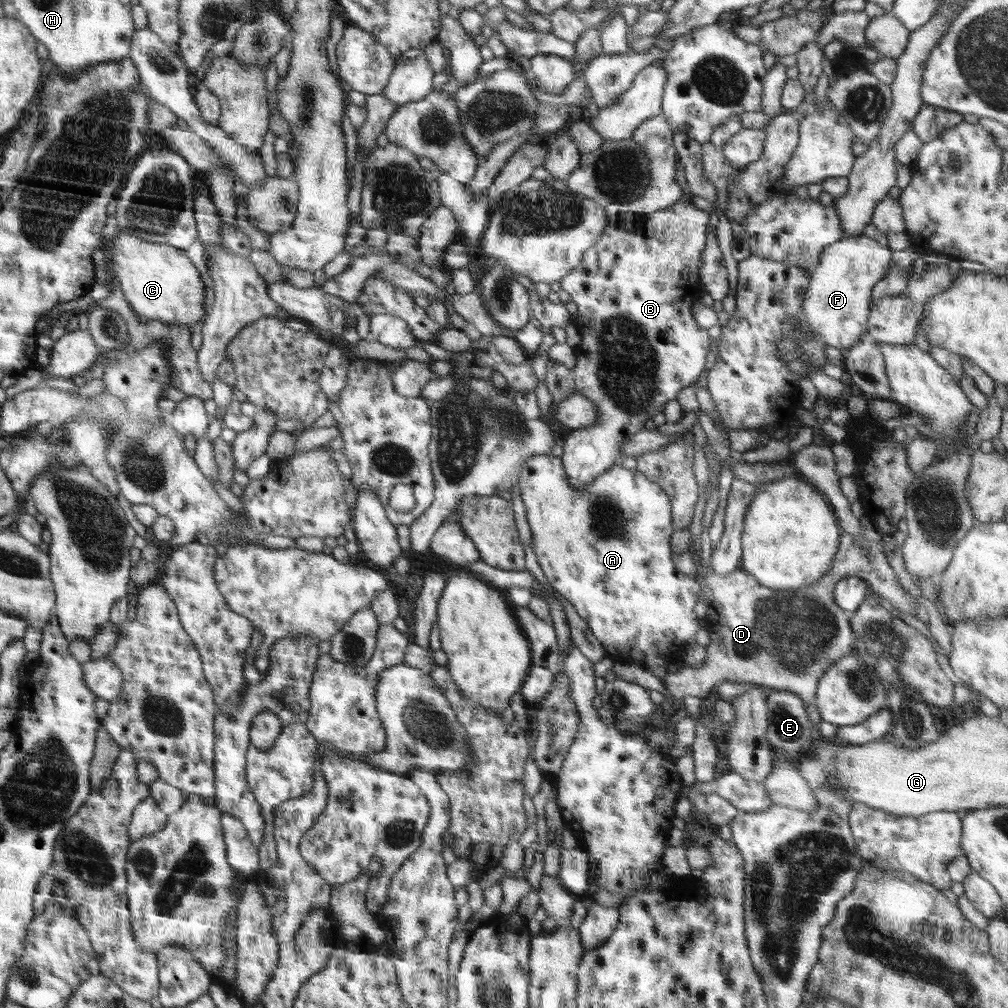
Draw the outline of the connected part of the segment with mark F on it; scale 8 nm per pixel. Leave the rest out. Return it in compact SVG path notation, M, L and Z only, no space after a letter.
M862 234L842 238L823 248L820 261L810 273L810 281L802 301L802 323L822 338L827 346L843 351L859 343L867 336L868 315L872 301L872 289L888 275L892 266L892 251L878 241Z

